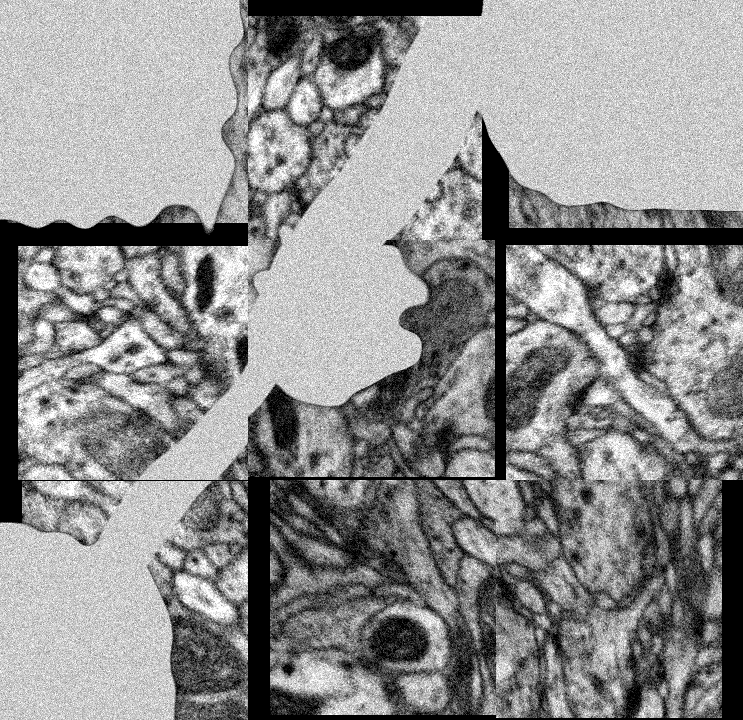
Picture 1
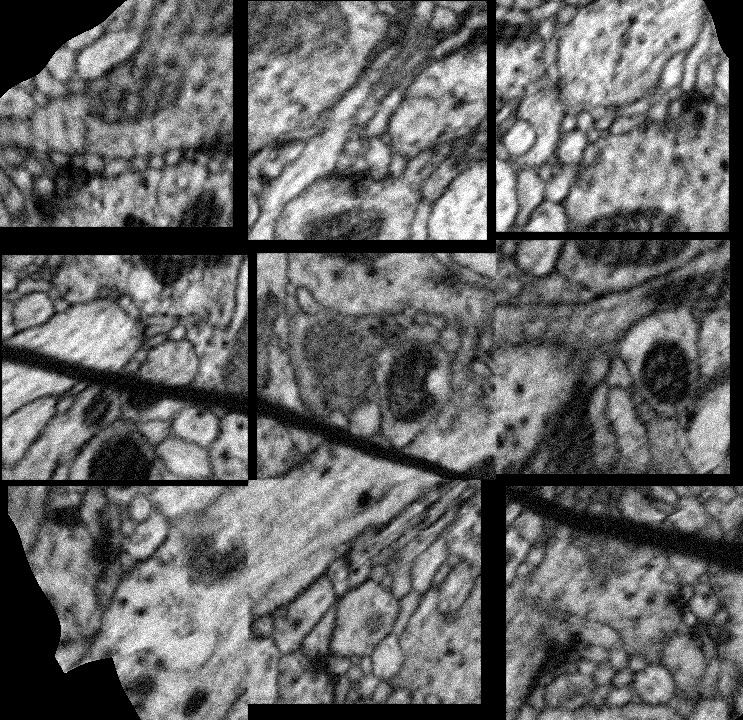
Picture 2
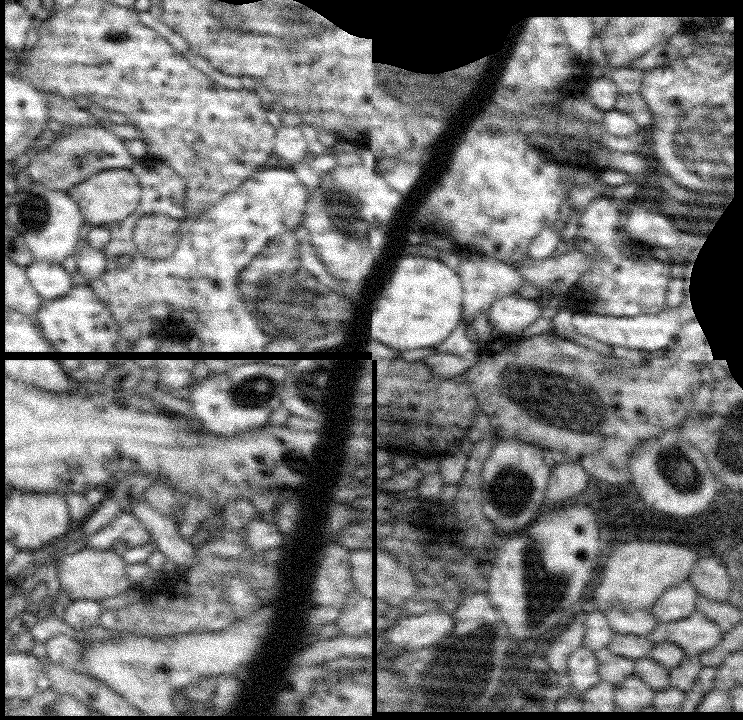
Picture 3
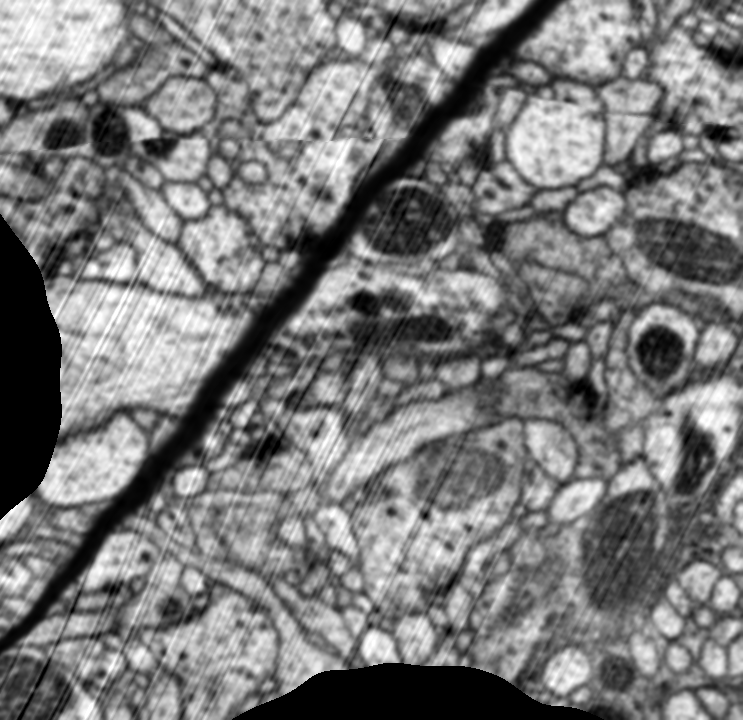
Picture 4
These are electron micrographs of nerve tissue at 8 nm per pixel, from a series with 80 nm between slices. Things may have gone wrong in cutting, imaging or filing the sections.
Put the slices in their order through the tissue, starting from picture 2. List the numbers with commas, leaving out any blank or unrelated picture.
2, 1, 4, 3

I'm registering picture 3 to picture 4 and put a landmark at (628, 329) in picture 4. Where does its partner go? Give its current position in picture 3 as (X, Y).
(479, 469)

